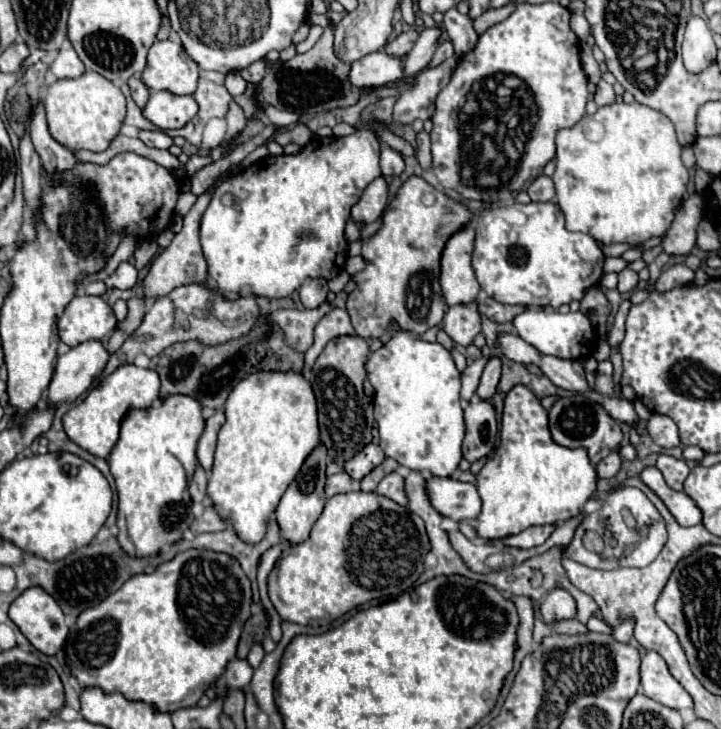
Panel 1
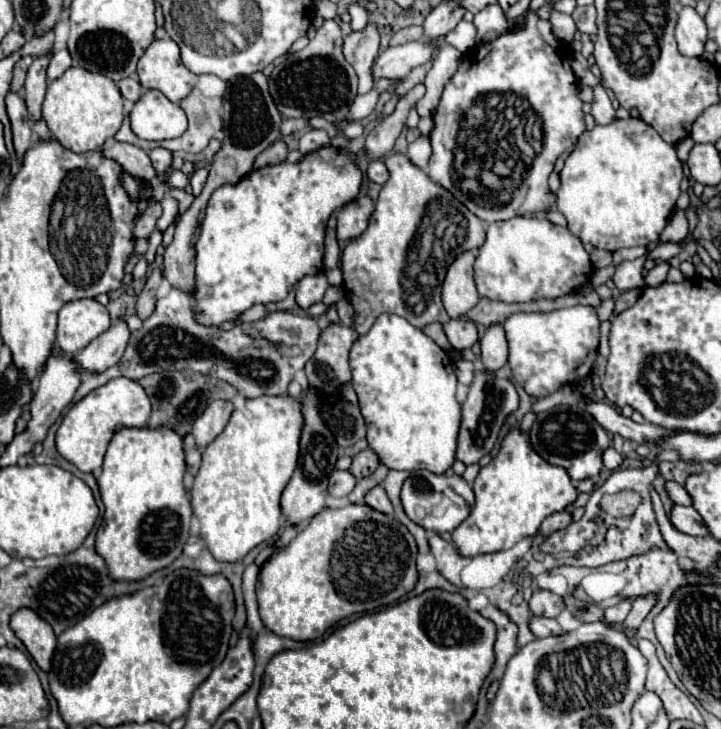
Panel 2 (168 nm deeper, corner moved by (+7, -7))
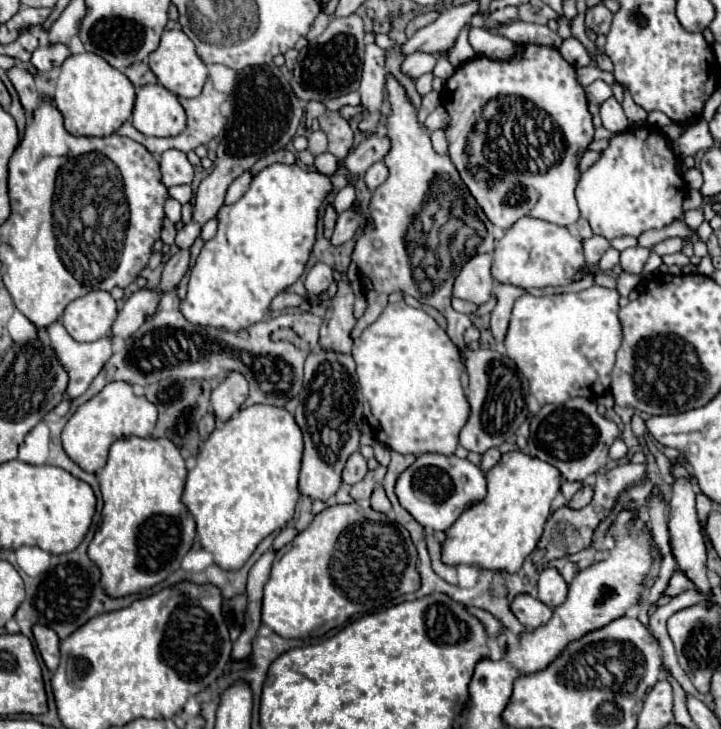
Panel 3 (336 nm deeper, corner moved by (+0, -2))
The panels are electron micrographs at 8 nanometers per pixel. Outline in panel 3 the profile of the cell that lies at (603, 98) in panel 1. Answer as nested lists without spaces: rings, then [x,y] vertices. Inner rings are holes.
[[[610,97],[600,105],[600,117],[602,117],[602,125],[610,131],[610,133],[620,133],[626,131],[630,127],[628,117],[622,111],[622,105]]]

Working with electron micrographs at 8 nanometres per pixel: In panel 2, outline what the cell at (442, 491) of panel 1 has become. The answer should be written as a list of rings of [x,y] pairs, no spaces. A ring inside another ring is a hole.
[[[415,470],[403,484],[401,490],[401,504],[405,514],[425,530],[433,532],[453,532],[471,512],[475,504],[471,484],[457,474],[433,474],[429,470]]]

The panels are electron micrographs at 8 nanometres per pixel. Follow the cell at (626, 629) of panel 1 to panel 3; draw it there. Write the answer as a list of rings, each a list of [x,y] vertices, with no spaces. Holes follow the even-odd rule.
[[[674,571],[672,573],[672,577],[670,577],[670,581],[668,581],[668,585],[666,585],[666,589],[664,589],[664,593],[662,593],[662,597],[676,597],[678,593],[682,593],[684,589],[694,589],[694,583],[690,583],[690,579],[686,579],[686,575],[682,575],[682,571]]]

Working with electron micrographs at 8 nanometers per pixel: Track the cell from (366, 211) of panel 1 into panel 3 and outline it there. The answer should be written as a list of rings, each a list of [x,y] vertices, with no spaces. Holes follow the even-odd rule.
[[[350,207],[348,211],[340,213],[338,215],[338,221],[336,221],[336,229],[334,229],[334,235],[332,235],[332,243],[334,245],[342,245],[346,243],[348,239],[354,237],[354,233],[358,229],[366,227],[366,215],[360,215],[358,207]]]

